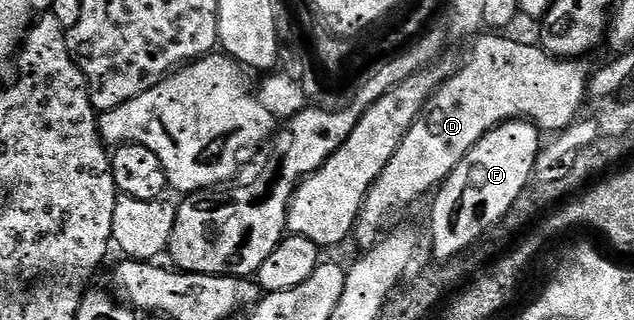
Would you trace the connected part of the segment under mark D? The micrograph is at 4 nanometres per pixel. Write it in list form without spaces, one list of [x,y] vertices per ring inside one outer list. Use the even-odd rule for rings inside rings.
[[[486,32],[475,37],[472,42],[474,47],[470,50],[470,59],[463,66],[461,63],[450,79],[443,82],[434,95],[426,101],[422,115],[412,124],[408,136],[404,136],[392,160],[388,160],[384,172],[380,172],[380,176],[366,193],[366,199],[362,205],[362,211],[358,214],[358,223],[354,225],[352,235],[353,241],[358,241],[362,248],[373,247],[379,241],[378,225],[393,210],[398,210],[401,206],[410,206],[417,198],[424,197],[426,193],[429,195],[431,191],[441,186],[452,172],[452,168],[456,168],[456,164],[464,160],[466,153],[489,130],[494,130],[503,122],[529,120],[538,127],[539,131],[561,132],[573,125],[583,113],[582,105],[588,102],[587,86],[592,75],[592,70],[585,66],[585,61],[559,60],[547,54],[541,45],[529,46],[526,42],[502,37],[506,36],[498,32]]]

